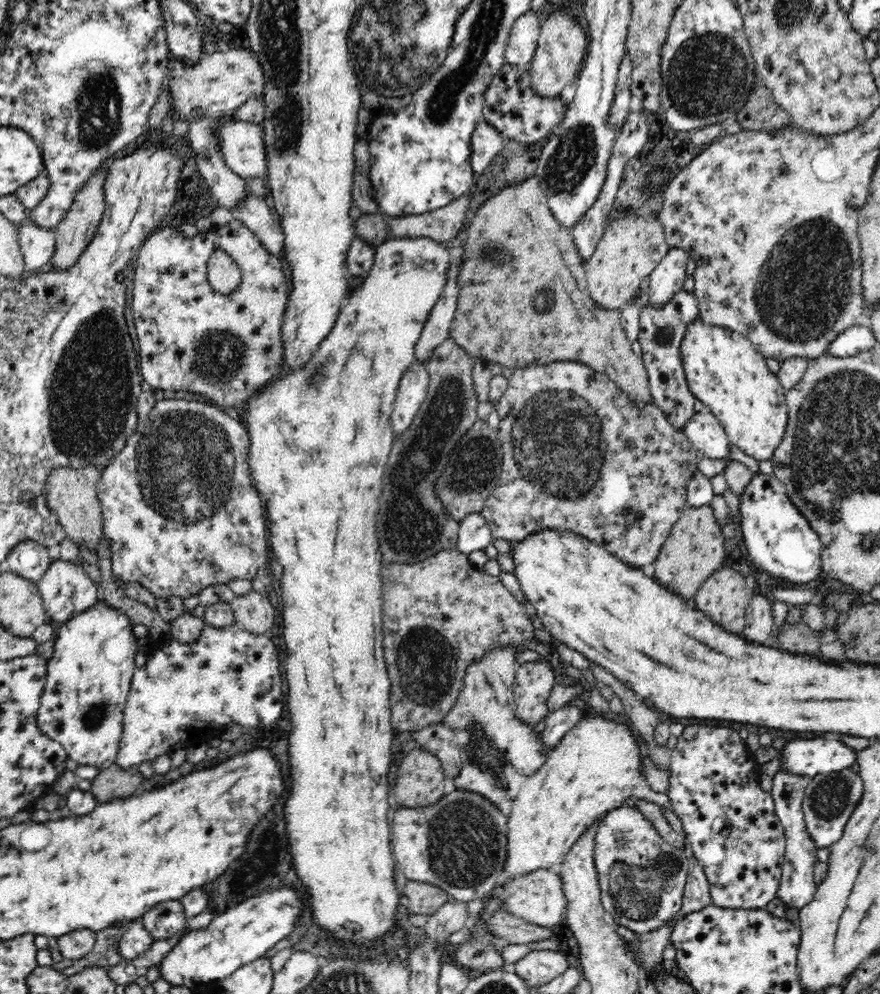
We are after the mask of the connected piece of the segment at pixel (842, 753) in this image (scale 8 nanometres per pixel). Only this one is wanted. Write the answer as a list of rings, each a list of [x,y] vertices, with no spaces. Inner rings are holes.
[[[791,740],[781,750],[781,770],[798,776],[840,772],[857,762],[857,752],[841,740]]]

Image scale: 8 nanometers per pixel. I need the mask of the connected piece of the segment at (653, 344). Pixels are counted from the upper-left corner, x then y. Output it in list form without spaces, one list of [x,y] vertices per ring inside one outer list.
[[[680,288],[664,306],[652,306],[647,297],[640,306],[638,342],[641,346],[642,363],[648,375],[653,401],[662,409],[672,426],[682,429],[696,412],[697,398],[689,389],[680,352],[680,345],[687,326],[698,318],[698,299],[692,291]]]

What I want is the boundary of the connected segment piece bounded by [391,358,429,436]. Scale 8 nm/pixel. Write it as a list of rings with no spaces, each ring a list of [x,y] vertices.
[[[414,359],[410,368],[402,374],[396,390],[391,412],[391,425],[395,436],[402,434],[414,420],[420,404],[428,392],[429,372],[424,362]]]

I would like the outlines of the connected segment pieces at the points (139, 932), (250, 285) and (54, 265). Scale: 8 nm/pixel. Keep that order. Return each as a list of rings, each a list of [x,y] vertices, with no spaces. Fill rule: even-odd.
[[[140,919],[127,921],[122,925],[124,932],[122,932],[122,938],[119,940],[119,951],[122,958],[132,961],[134,958],[146,956],[145,952],[156,938],[146,930]]]
[[[234,218],[226,226],[211,228],[209,231],[202,231],[194,237],[185,237],[178,228],[167,227],[159,228],[155,234],[151,234],[138,249],[135,258],[134,286],[132,286],[132,308],[133,323],[138,340],[137,352],[139,356],[139,370],[142,380],[152,388],[162,390],[186,390],[192,394],[202,394],[206,398],[213,400],[216,406],[227,411],[232,411],[234,406],[242,406],[246,398],[256,394],[264,384],[268,384],[274,376],[283,368],[283,340],[282,325],[286,305],[288,304],[291,280],[288,276],[287,267],[283,259],[268,253],[260,244],[258,237],[238,218]],[[214,248],[225,250],[237,263],[241,270],[241,282],[230,294],[222,294],[214,290],[207,280],[207,264],[210,254]]]
[[[98,166],[94,172],[90,174],[90,178],[86,180],[86,184],[74,194],[74,200],[70,206],[70,210],[66,212],[66,216],[58,223],[54,230],[56,246],[49,264],[49,267],[56,270],[64,270],[70,268],[78,256],[82,254],[82,250],[90,244],[94,238],[95,232],[104,216],[106,208],[104,185],[107,177],[107,171]]]

